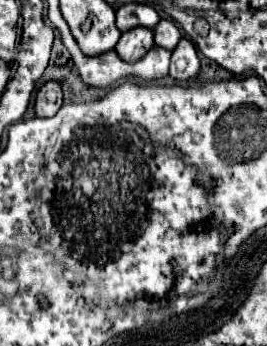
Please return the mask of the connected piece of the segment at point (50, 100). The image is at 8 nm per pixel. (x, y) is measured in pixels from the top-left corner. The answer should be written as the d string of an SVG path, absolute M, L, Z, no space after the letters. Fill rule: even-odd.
M46 81L36 93L36 115L52 117L62 105L62 89L58 81Z

